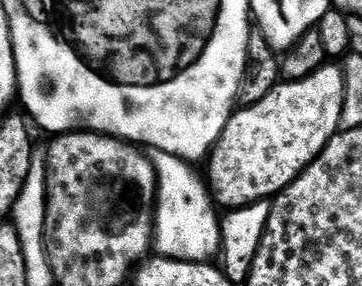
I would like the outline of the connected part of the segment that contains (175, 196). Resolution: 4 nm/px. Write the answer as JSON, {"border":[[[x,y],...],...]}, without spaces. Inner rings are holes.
{"border":[[[155,149],[149,158],[158,176],[153,248],[173,261],[206,263],[214,259],[210,257],[217,258],[222,249],[222,227],[220,213],[218,217],[219,210],[207,182],[203,178],[202,182],[181,157]]]}

